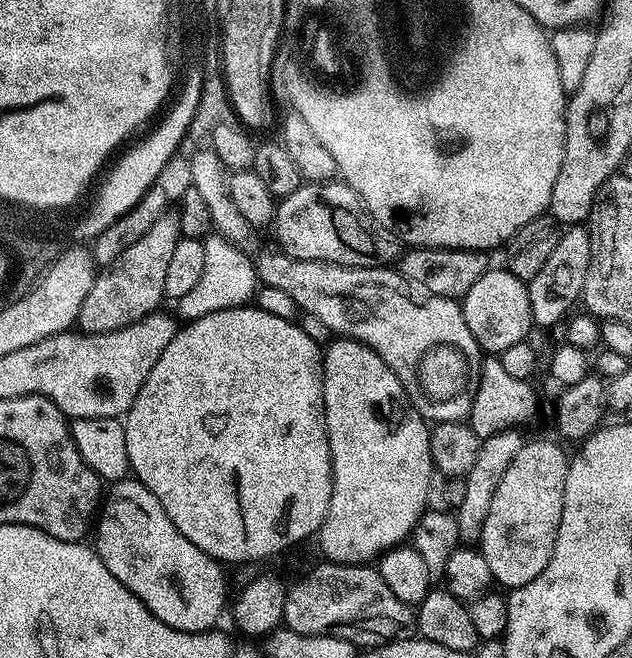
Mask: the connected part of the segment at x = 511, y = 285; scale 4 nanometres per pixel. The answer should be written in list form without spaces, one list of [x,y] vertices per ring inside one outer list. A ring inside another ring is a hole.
[[[489,267],[488,272],[482,274],[482,278],[478,278],[478,282],[474,282],[474,286],[470,286],[468,293],[462,297],[462,307],[466,326],[470,326],[470,334],[476,339],[477,346],[488,354],[499,354],[506,350],[506,346],[525,343],[529,339],[528,331],[533,331],[534,328],[527,283],[503,267]]]

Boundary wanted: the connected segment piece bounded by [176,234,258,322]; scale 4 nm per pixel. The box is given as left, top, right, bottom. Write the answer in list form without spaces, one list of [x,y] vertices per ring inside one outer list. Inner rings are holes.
[[[217,234],[204,240],[204,249],[205,269],[202,270],[202,278],[189,294],[184,294],[183,298],[176,302],[176,308],[183,317],[181,319],[186,322],[216,313],[218,310],[243,307],[253,299],[258,287],[255,265],[250,258],[248,260],[243,249]]]

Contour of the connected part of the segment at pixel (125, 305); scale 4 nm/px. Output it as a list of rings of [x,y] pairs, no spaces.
[[[165,214],[158,218],[149,233],[130,246],[130,250],[123,252],[107,270],[97,275],[94,286],[90,286],[90,294],[86,294],[86,302],[82,302],[79,331],[84,334],[116,332],[157,311],[160,303],[166,300],[166,270],[170,266],[174,246],[178,246],[180,239],[180,222],[175,215]]]

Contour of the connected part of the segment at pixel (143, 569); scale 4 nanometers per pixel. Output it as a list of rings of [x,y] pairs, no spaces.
[[[117,480],[109,488],[112,489],[109,492],[107,489],[94,524],[94,547],[102,562],[106,562],[106,570],[166,626],[183,632],[215,629],[229,603],[225,565],[194,546],[170,522],[166,510],[162,510],[162,502],[146,490],[141,480]]]

